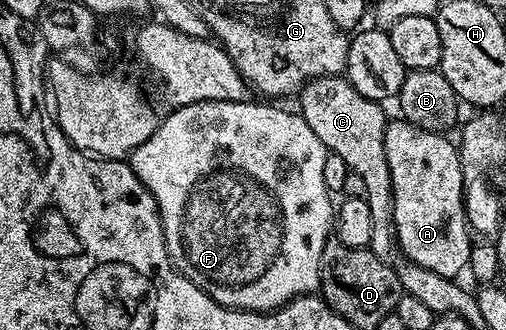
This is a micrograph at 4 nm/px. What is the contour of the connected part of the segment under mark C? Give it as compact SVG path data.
M325 75L319 79L311 79L302 88L300 92L301 99L300 114L302 120L308 125L308 129L312 129L312 133L316 133L316 137L320 137L320 141L326 146L327 152L339 155L350 173L364 179L364 184L367 186L365 198L368 201L368 209L372 212L372 237L370 238L368 250L377 259L389 260L391 258L390 254L395 254L396 240L394 237L392 179L388 169L388 157L384 153L384 133L386 132L388 116L382 112L383 104L379 100L364 97L350 84L349 79L337 75Z

